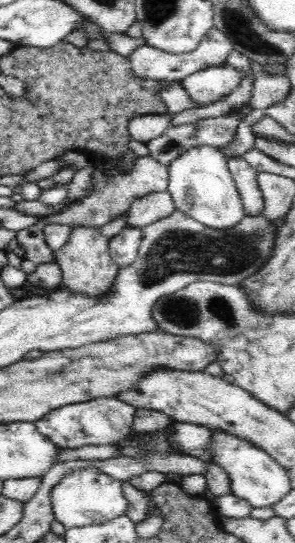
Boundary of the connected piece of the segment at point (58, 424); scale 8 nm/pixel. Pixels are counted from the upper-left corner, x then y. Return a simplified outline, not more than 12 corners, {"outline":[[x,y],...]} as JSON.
{"outline":[[116,397],[69,404],[36,421],[62,449],[117,445],[136,408]]}

